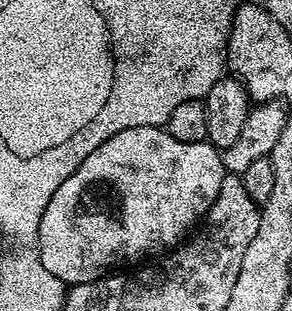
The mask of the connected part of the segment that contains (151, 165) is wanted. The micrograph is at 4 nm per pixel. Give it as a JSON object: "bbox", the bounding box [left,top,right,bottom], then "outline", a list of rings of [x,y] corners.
{"bbox":[36,125,226,287],"outline":[[[155,125],[131,127],[127,131],[119,131],[119,135],[111,135],[111,139],[107,139],[107,143],[103,143],[95,151],[91,151],[91,155],[87,155],[87,159],[83,159],[83,163],[63,182],[59,191],[55,191],[55,195],[51,195],[51,203],[47,203],[47,211],[43,211],[43,219],[39,223],[39,235],[37,236],[36,250],[37,254],[41,256],[43,267],[47,267],[47,271],[51,271],[51,275],[55,275],[55,279],[64,281],[66,286],[72,287],[104,277],[110,271],[116,270],[113,268],[123,264],[124,261],[137,261],[140,257],[153,257],[156,253],[163,252],[164,249],[172,250],[174,247],[180,246],[186,234],[204,218],[215,203],[215,197],[219,193],[220,184],[223,183],[226,174],[222,154],[214,145],[209,144],[208,140],[183,143],[171,136],[164,128]]]}

